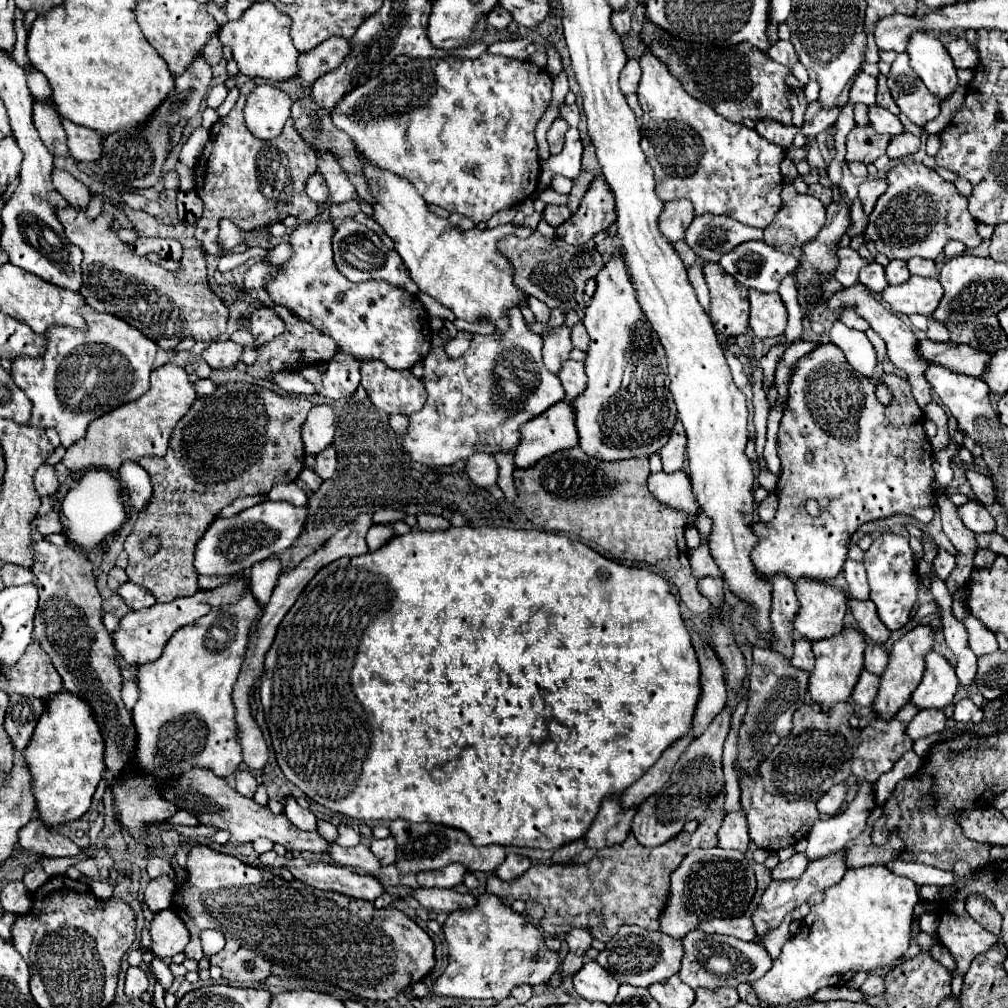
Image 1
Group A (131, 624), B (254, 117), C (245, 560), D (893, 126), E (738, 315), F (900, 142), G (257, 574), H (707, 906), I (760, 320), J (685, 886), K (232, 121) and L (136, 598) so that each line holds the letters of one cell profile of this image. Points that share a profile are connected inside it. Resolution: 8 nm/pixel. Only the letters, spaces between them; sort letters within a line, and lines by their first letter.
A
B
C
D
E
F
G
H J
I
K
L

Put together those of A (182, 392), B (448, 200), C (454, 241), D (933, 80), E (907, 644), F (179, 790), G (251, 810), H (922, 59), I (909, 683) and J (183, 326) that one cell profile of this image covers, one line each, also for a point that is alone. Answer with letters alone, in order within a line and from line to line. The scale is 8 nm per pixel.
A
B
C
D H
E I
F G
J

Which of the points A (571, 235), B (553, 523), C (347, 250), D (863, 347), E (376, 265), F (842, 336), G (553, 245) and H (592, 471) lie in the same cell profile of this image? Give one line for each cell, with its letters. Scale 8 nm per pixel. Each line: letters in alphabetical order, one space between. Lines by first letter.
A
B H
C E
D F
G

